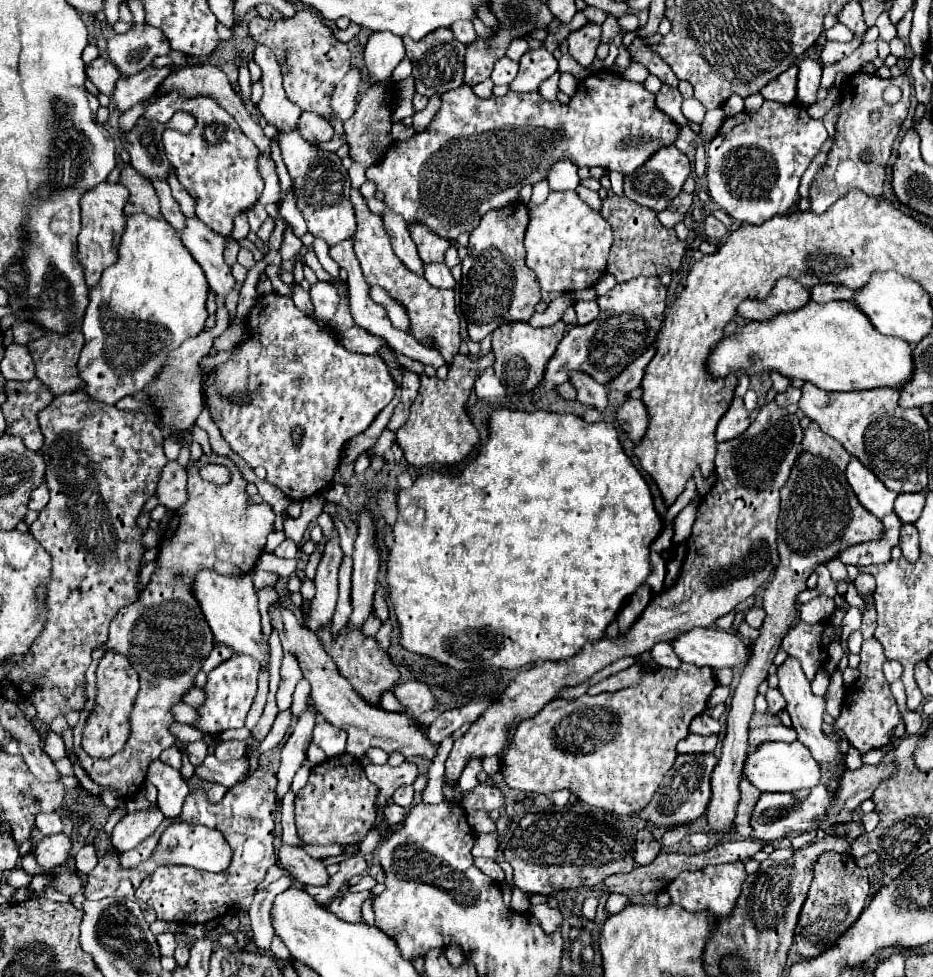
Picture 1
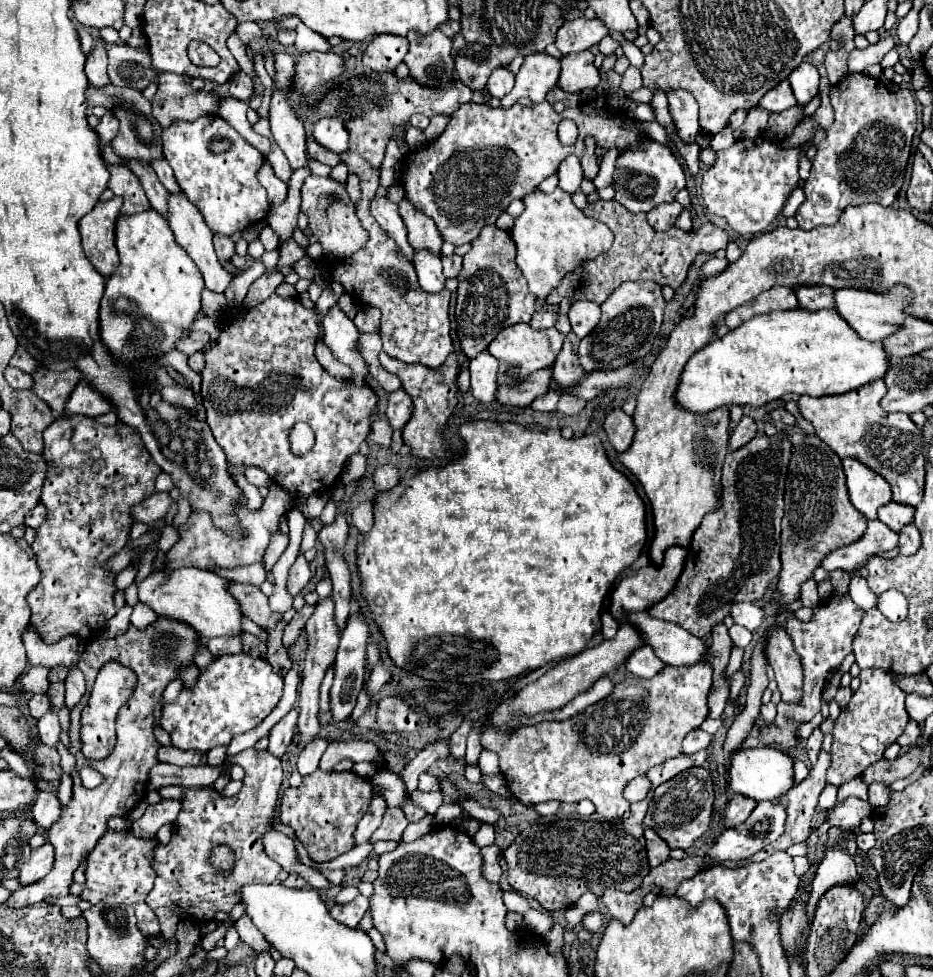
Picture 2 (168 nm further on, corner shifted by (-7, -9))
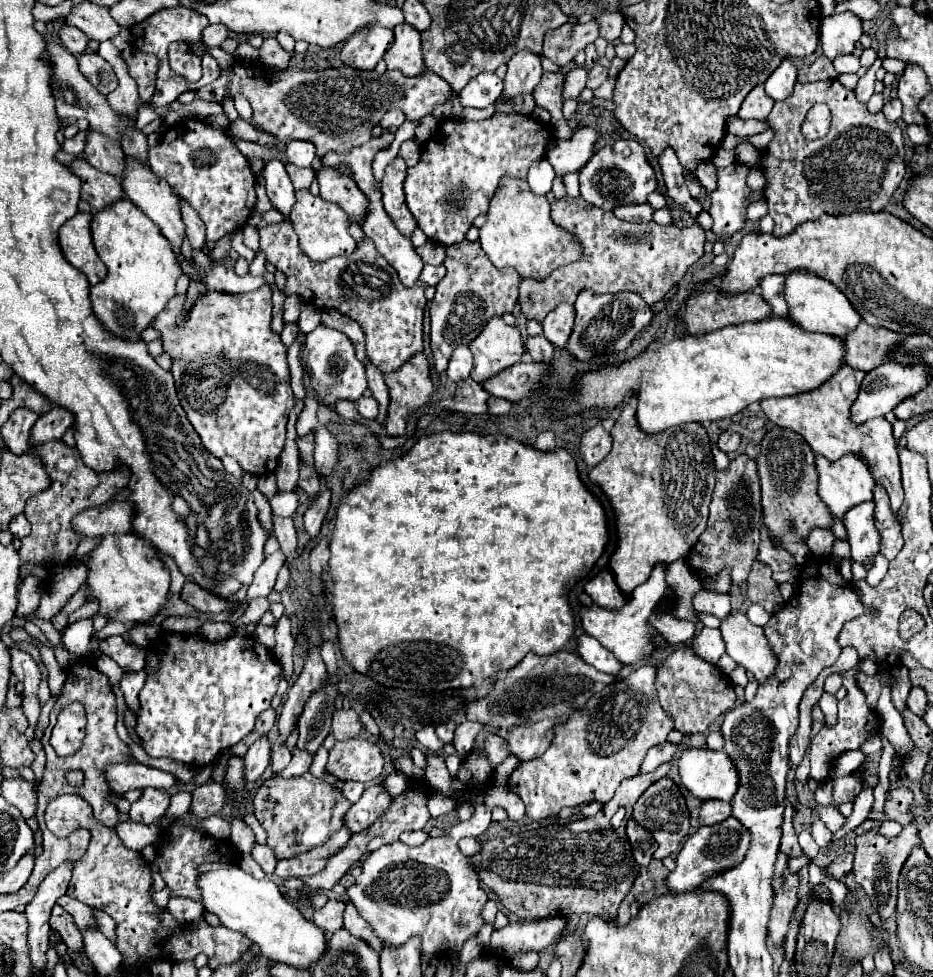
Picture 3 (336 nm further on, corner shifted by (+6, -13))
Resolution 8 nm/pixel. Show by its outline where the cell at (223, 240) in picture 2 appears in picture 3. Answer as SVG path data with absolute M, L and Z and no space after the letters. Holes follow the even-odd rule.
M179 198L179 208L181 208L181 218L185 222L187 240L193 248L199 250L201 246L205 246L205 226L201 224L201 218L197 216L197 212L183 198Z

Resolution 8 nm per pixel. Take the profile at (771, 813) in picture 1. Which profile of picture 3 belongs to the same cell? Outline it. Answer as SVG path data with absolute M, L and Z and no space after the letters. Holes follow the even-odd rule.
M727 818L715 826L701 826L695 834L691 834L685 840L677 856L677 868L669 872L669 876L665 878L665 886L669 888L669 892L675 894L697 890L709 876L715 876L741 864L747 848L749 848L749 832L745 832L745 826L739 820Z

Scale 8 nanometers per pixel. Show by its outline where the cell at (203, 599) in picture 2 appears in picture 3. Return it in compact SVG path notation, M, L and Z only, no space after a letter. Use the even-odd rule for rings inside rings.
M127 532L127 534L103 534L101 542L87 554L87 578L85 578L85 586L87 586L87 596L85 600L97 600L99 602L99 614L105 614L109 620L117 620L121 624L125 624L127 628L131 628L133 622L147 622L151 620L163 606L165 606L165 598L169 592L169 570L167 566L161 562L161 558L157 556L155 548L145 544L145 540L141 540L137 534Z

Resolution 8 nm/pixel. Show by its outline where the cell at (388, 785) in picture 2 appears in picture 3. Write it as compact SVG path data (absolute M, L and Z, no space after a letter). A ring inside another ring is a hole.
M349 780L349 782L343 782L343 788L341 788L343 796L345 796L349 802L357 802L357 800L361 798L363 790L365 790L365 786L363 786L361 782L353 782L353 780Z

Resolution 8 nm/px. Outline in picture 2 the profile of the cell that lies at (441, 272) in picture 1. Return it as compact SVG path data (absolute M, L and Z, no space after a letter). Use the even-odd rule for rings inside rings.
M416 252L414 268L416 268L422 290L432 294L444 290L446 278L442 274L442 262L438 256L430 256L430 252Z

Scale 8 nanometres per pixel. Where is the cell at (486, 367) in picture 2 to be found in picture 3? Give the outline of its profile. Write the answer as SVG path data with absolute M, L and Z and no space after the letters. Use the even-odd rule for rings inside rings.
M459 346L455 348L451 360L449 360L449 366L447 366L447 376L449 380L457 382L457 380L465 380L469 378L469 372L473 368L473 356L469 352L467 346Z

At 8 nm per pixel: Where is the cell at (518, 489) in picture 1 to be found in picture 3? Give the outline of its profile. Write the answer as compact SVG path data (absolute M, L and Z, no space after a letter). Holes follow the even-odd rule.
M437 432L421 436L405 456L393 458L385 466L373 468L363 482L359 482L349 494L339 500L335 512L335 528L329 542L329 568L323 570L321 582L325 590L331 586L331 612L337 622L341 654L345 662L349 662L359 674L387 688L427 692L469 688L477 680L513 668L525 658L527 652L545 656L561 650L569 642L575 626L571 606L565 598L565 592L571 588L571 584L575 584L569 580L579 580L587 576L605 550L605 544L607 520L603 506L579 480L575 460L567 450L561 448L553 452L539 452L507 436L481 436L475 432Z

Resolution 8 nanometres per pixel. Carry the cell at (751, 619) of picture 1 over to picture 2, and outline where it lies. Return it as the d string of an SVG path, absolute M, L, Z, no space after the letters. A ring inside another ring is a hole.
M734 604L732 618L736 624L748 628L750 632L756 632L764 620L764 610L756 604Z

